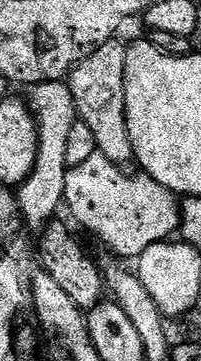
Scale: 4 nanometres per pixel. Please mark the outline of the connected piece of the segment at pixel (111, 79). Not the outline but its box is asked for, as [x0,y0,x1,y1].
[66,39,133,166]

